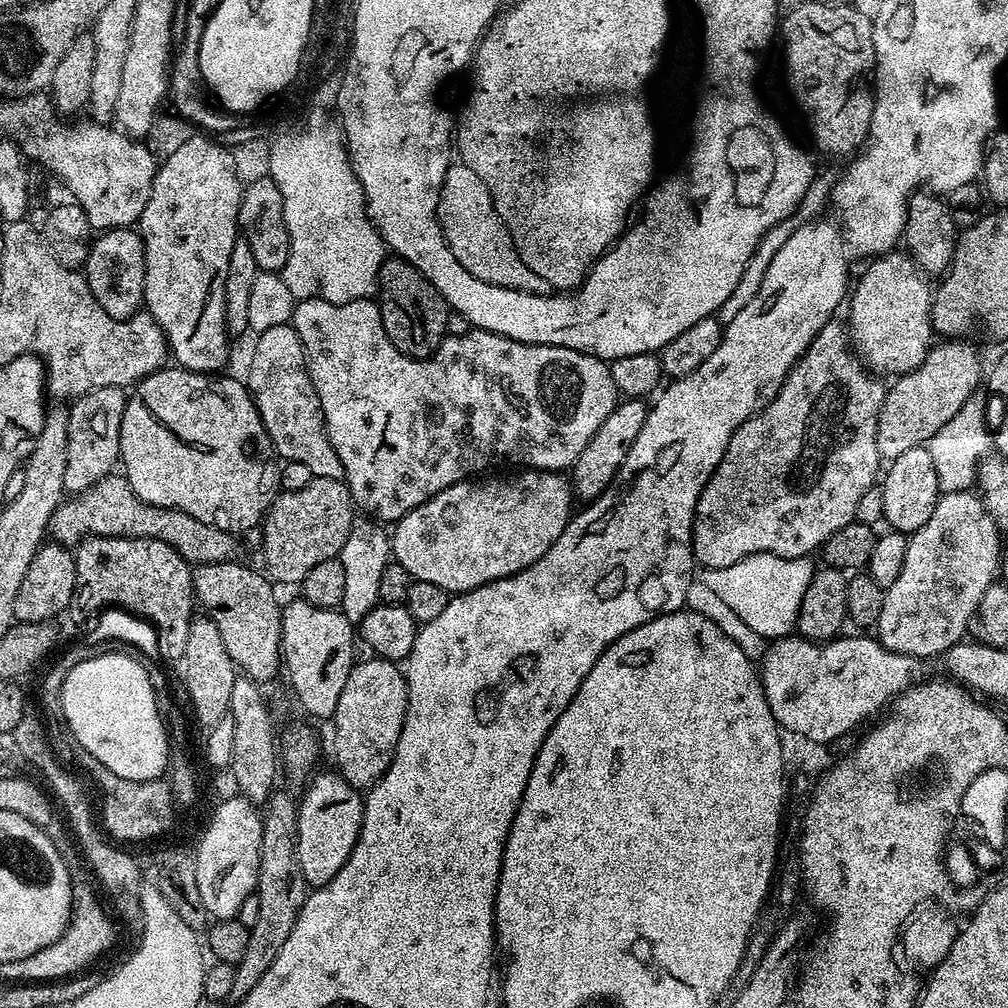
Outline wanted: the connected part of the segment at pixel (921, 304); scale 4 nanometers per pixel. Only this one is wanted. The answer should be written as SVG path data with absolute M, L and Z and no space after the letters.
M893 250L877 255L867 267L868 266L869 268L861 274L860 281L858 281L857 284L855 281L854 287L850 292L850 303L847 305L847 308L849 307L848 320L846 319L850 343L853 349L855 349L877 373L883 374L885 377L889 376L888 378L903 376L906 372L913 372L926 358L928 349L933 347L933 289L930 287L930 284L928 288L927 282L929 283L929 281L926 279L925 273L916 267L915 261L912 260L907 251Z

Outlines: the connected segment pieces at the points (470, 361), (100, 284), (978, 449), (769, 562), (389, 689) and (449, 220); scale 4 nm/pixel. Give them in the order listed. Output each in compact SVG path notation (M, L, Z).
M317 296L297 300L290 323L304 347L308 373L320 399L330 446L334 446L334 454L338 454L338 462L342 462L343 481L348 485L355 507L357 509L365 508L363 511L369 517L380 522L401 520L406 514L410 514L410 510L422 506L422 502L434 498L434 494L454 486L459 480L466 480L483 473L480 471L487 464L504 464L509 460L510 463L516 464L512 466L523 466L528 470L563 473L576 463L578 454L582 454L582 450L586 450L586 442L590 442L590 438L594 438L594 434L598 434L598 426L602 426L602 422L606 422L606 418L610 418L610 414L616 409L618 403L618 393L614 386L614 378L610 378L608 364L599 360L597 356L591 356L578 350L570 350L566 346L523 344L514 338L506 338L502 334L473 328L472 331L461 336L445 336L433 356L427 356L424 360L410 358L399 352L394 346L394 342L390 342L390 338L382 326L379 303L372 298L355 300L345 304L331 304Z
M110 228L93 239L84 263L84 277L94 298L106 313L115 320L132 317L143 305L145 262L144 240L139 231L127 228Z
M976 391L966 406L962 406L962 410L958 410L958 414L954 414L954 418L950 418L950 422L946 422L946 426L942 426L926 446L930 450L930 458L934 458L934 471L938 473L941 493L969 491L976 484L981 462L994 448L990 428L988 432L988 404L984 401L983 391Z
M759 552L742 558L742 562L734 562L734 566L707 569L702 579L751 629L767 638L779 638L796 628L802 598L812 581L812 562L807 556L782 558Z
M371 658L361 659L353 663L350 678L346 678L346 686L338 698L338 710L331 718L332 752L336 755L335 771L340 773L349 786L357 790L367 790L379 782L382 774L390 766L396 756L398 738L402 734L402 726L408 709L408 682L403 671L400 672L395 663L390 660Z
M462 162L455 163L443 169L440 197L436 203L436 221L440 224L440 233L444 235L450 254L454 254L454 258L458 258L458 262L479 281L502 286L503 289L539 296L551 295L554 290L552 284L530 269L526 262L522 262L512 235L501 222L492 195L482 178Z

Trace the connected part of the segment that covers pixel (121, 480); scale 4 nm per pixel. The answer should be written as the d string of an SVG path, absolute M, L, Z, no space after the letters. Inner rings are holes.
M122 474L103 476L94 486L61 500L50 518L48 532L55 543L65 546L75 546L86 536L129 536L130 538L149 536L174 546L174 550L178 550L178 554L182 554L182 558L192 566L232 560L235 557L237 540L233 533L218 530L218 526L210 526L206 522L198 522L198 518L190 518L190 514L182 514L173 508L159 508L142 502L142 498L138 498L138 494L130 490L128 479Z

